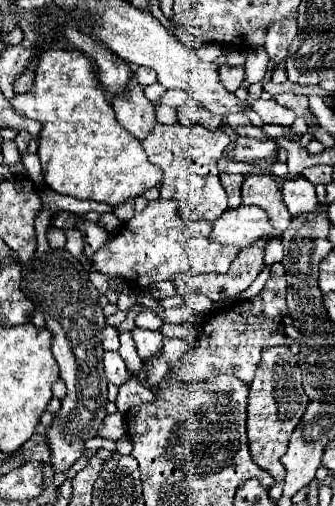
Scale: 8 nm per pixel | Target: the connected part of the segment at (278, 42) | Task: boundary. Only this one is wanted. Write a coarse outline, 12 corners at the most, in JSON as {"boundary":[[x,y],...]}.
{"boundary":[[296,20],[268,26],[266,54],[280,66],[292,40]]}

